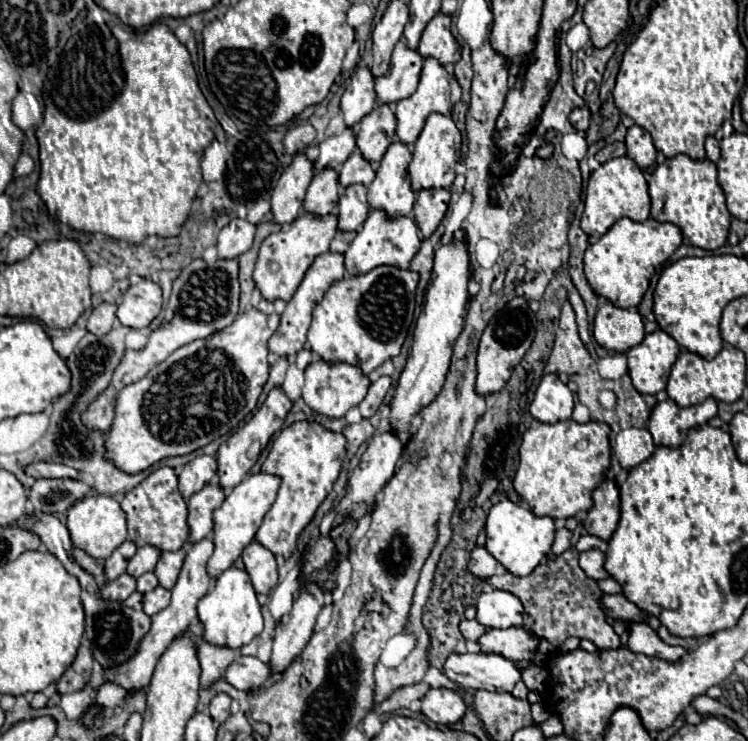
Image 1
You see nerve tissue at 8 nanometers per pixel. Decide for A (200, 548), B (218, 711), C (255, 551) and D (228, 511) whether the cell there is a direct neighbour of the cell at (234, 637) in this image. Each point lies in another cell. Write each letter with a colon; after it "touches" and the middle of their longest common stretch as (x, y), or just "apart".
A: touches (199, 600)
B: apart
C: touches (251, 584)
D: touches (222, 572)

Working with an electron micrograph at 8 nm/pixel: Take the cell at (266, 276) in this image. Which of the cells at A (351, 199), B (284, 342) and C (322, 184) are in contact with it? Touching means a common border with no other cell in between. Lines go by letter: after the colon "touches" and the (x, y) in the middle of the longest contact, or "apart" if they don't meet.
A: touches (337, 222)
B: touches (305, 273)
C: touches (316, 214)

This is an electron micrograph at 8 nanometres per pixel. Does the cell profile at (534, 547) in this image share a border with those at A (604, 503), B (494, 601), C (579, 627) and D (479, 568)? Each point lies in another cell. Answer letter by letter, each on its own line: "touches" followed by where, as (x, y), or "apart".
A: apart
B: apart
C: touches (526, 574)
D: touches (491, 554)

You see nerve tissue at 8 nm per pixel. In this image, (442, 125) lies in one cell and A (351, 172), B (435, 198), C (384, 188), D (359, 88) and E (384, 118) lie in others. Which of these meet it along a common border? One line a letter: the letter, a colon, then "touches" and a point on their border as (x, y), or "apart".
A: apart
B: touches (433, 188)
C: touches (407, 171)
D: apart
E: apart

